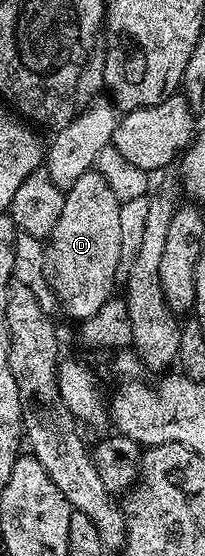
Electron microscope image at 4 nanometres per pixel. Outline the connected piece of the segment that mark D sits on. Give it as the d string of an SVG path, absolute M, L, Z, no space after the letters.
M90 170L65 192L63 214L55 222L55 230L47 237L45 250L45 275L49 278L51 290L57 295L60 311L66 312L74 322L80 322L99 314L103 302L114 295L113 283L117 280L117 267L123 264L121 235L119 234L119 210L121 202L108 185L107 179L96 170Z

